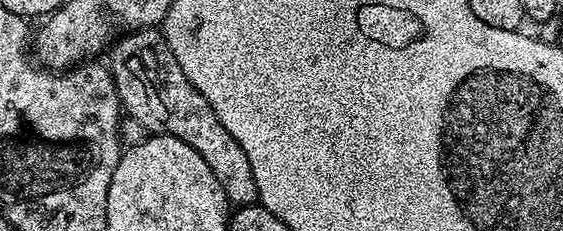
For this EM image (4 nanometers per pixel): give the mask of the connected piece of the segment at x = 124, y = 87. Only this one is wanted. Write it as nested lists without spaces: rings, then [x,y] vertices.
[[[157,27],[127,31],[113,45],[113,52],[114,61],[109,61],[108,67],[125,115],[142,123],[150,134],[175,136],[180,142],[188,142],[188,146],[208,162],[208,170],[216,174],[216,182],[220,182],[220,190],[224,190],[231,205],[259,203],[248,154],[244,154],[240,142],[224,130],[224,122],[216,118],[216,110],[208,106],[208,98],[188,82],[188,74],[180,70],[180,62],[176,62],[176,54],[172,54],[161,31]]]

